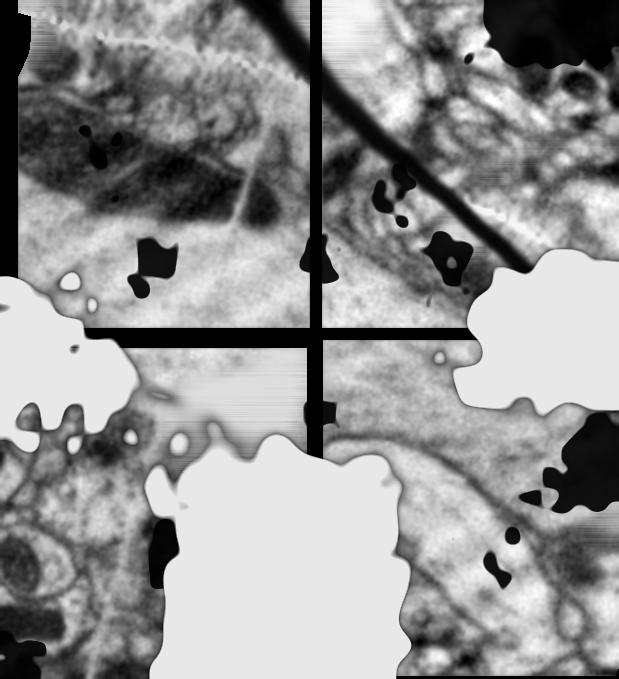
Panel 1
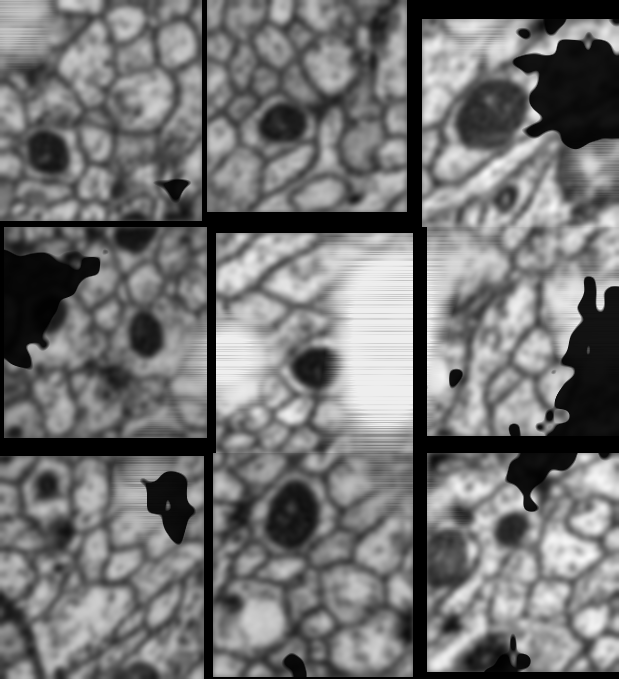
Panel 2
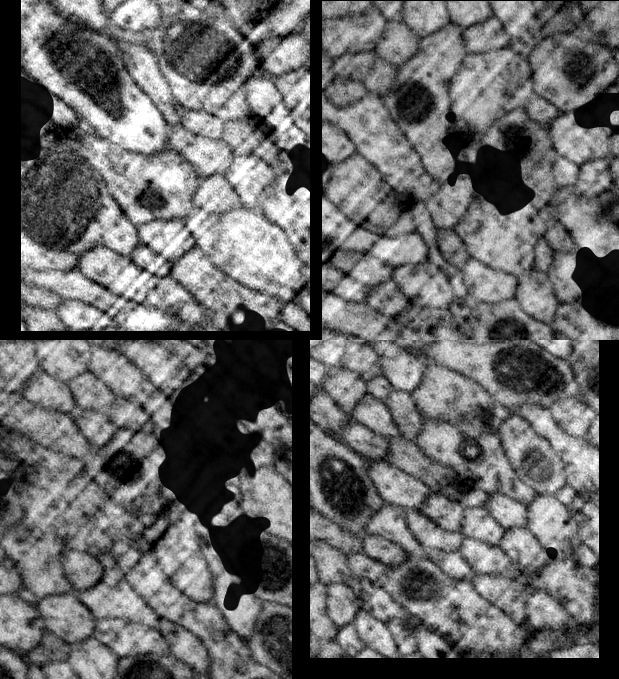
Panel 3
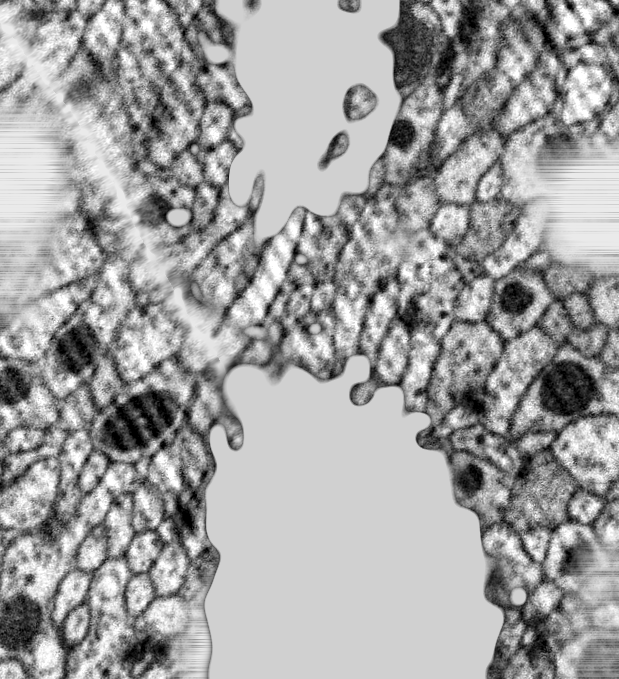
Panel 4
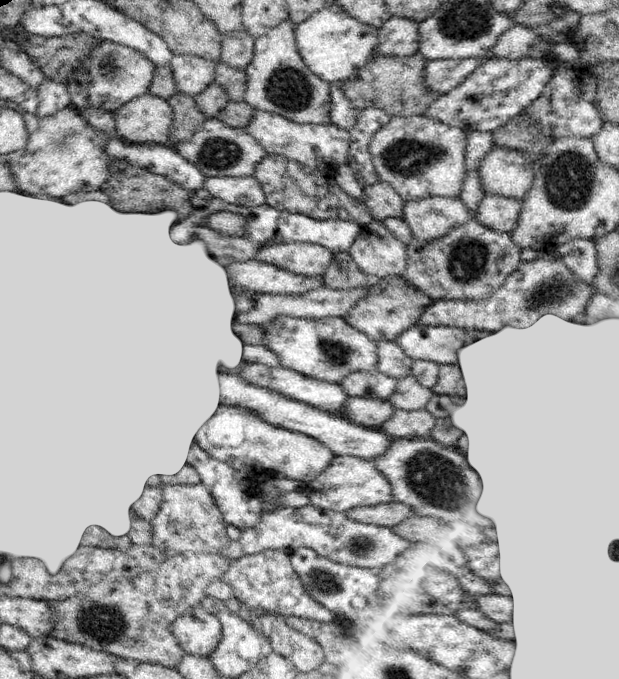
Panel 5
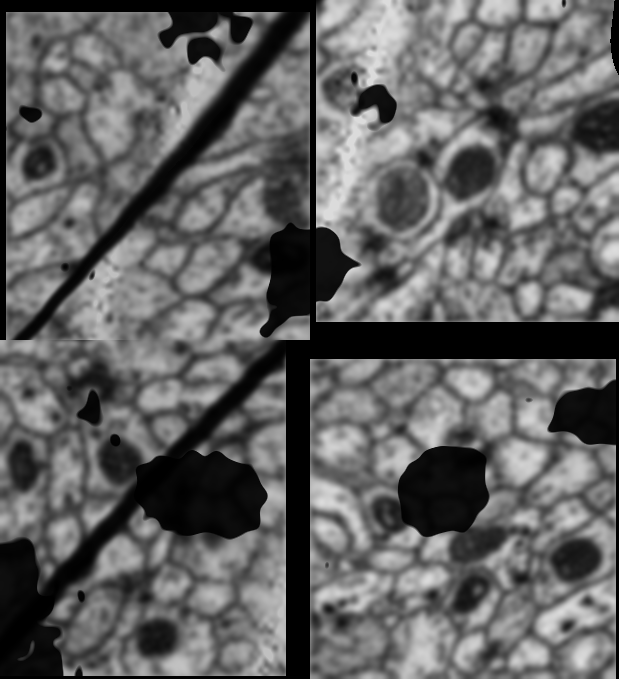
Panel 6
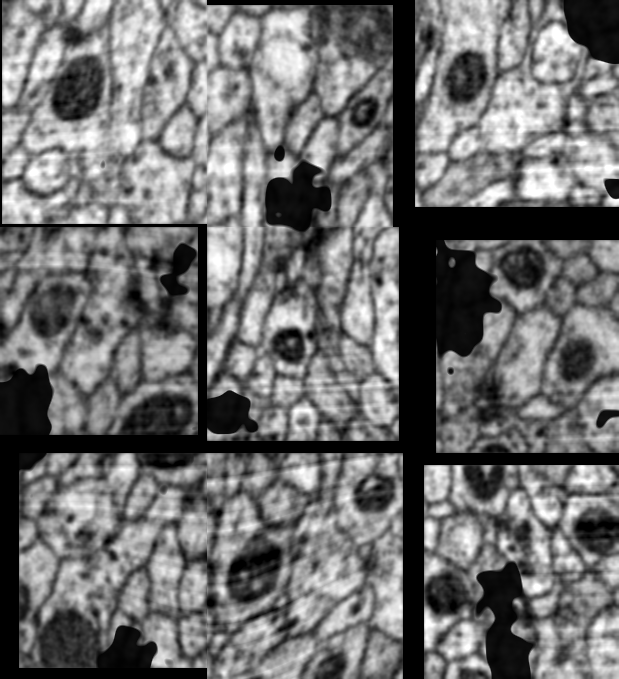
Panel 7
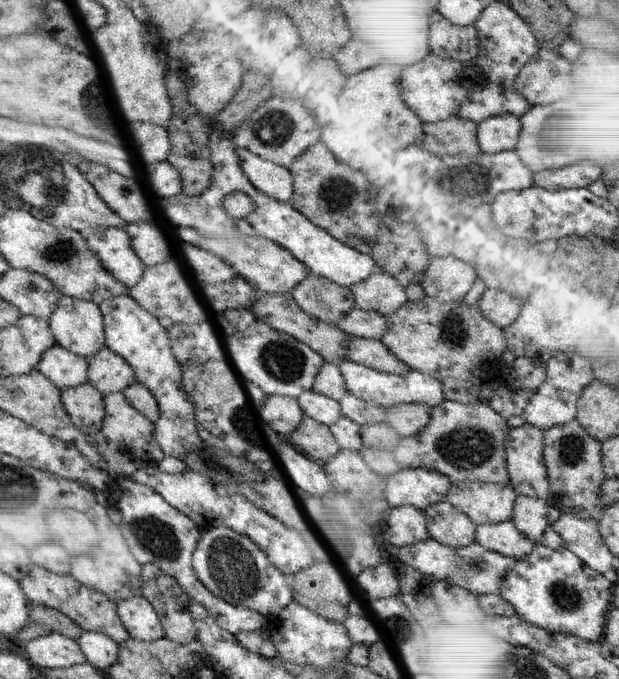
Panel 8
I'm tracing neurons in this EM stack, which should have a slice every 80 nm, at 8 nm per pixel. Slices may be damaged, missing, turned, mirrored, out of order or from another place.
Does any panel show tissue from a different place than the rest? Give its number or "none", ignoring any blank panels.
1

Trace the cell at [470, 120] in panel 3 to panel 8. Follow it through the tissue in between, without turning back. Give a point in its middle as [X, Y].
[435, 88]

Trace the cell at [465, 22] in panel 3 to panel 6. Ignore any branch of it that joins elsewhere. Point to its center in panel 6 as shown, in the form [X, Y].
[472, 385]

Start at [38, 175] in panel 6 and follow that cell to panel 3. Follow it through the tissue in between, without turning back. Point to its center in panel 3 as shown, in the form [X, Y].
[326, 140]

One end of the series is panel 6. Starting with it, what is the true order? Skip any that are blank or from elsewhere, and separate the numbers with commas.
6, 8, 2, 7, 5, 4, 3

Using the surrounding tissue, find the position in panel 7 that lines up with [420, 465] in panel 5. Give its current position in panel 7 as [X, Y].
[179, 408]

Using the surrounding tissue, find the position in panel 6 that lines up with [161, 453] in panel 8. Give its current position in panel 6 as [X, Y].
[450, 90]

